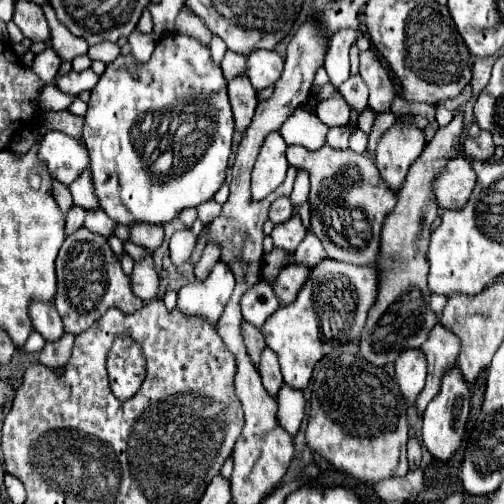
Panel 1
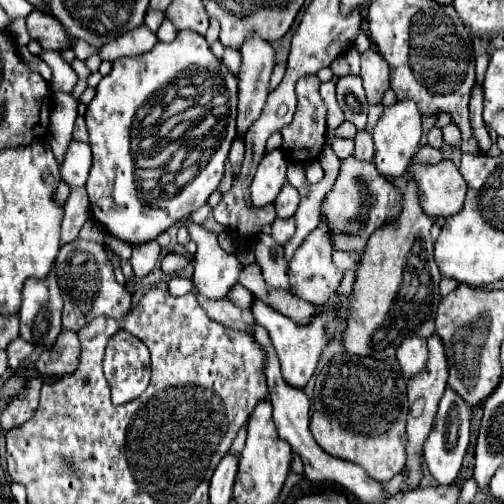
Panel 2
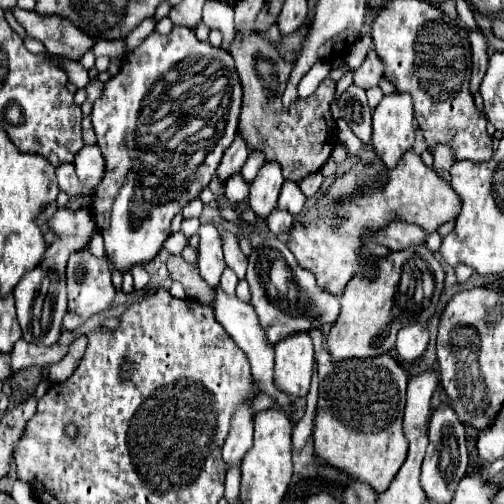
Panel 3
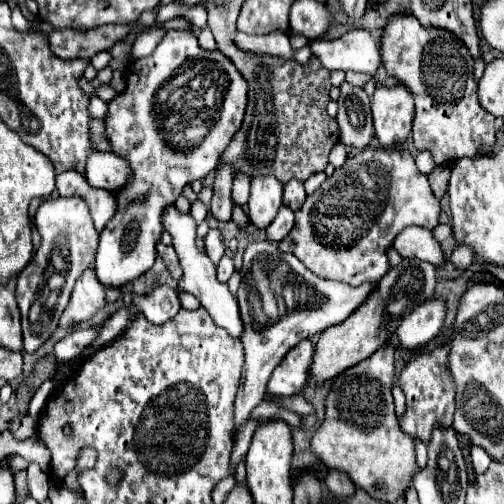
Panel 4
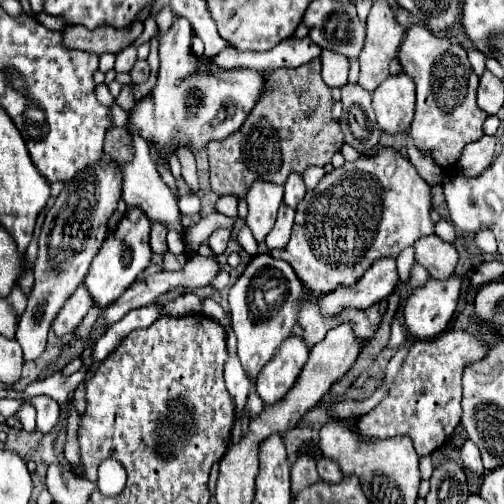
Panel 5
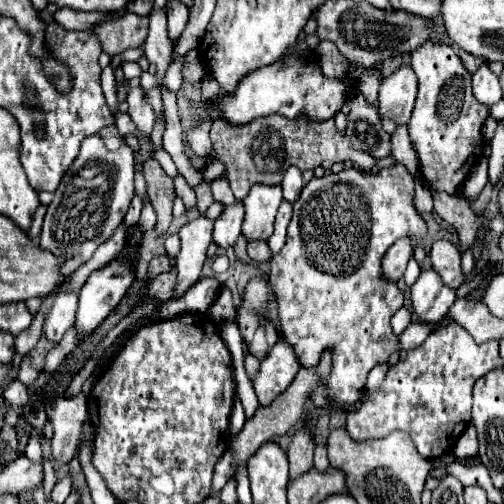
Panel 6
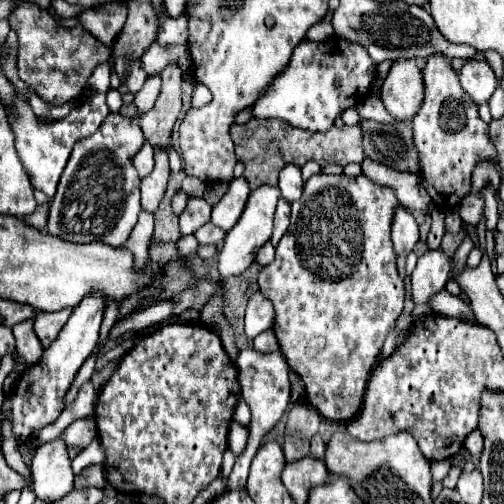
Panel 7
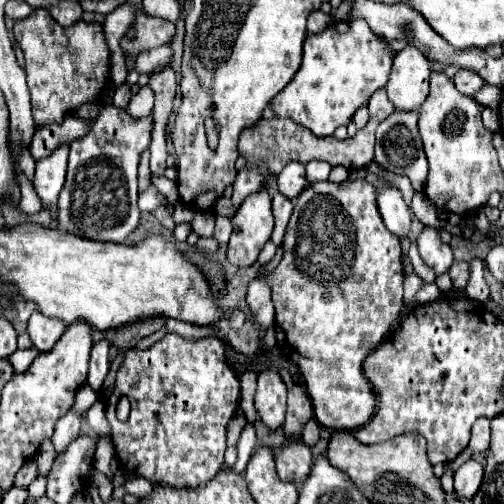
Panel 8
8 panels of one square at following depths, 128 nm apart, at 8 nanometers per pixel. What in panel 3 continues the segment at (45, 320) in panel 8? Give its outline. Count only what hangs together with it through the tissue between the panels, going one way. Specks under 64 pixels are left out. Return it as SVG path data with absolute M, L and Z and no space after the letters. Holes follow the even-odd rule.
M82 250L82 252L76 252L70 256L66 286L68 286L68 312L64 316L64 328L66 330L74 330L74 328L82 326L90 316L100 314L106 308L110 308L110 304L116 296L116 290L114 290L112 280L110 280L108 260L96 258L88 250Z

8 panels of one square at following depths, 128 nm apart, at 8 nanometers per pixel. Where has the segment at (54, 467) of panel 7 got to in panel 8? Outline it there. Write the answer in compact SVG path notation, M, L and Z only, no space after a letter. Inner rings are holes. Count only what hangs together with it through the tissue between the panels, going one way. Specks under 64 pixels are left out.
M72 410L56 422L52 442L54 442L54 448L58 454L68 446L70 440L74 440L82 432L82 426L84 426L84 416L76 414Z

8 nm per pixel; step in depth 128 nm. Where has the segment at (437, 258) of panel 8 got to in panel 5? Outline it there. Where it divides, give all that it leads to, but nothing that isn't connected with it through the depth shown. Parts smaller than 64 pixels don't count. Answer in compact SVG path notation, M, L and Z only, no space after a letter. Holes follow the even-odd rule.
M428 278L428 284L408 298L404 308L404 324L416 340L430 340L444 332L460 298L461 280Z

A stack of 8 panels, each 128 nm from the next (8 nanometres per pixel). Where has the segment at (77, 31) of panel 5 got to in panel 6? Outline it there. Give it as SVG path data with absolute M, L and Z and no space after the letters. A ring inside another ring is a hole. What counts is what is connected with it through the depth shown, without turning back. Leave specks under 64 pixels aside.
M124 14L122 18L112 18L94 28L94 34L100 38L102 48L108 56L122 54L128 48L138 48L148 36L148 16Z

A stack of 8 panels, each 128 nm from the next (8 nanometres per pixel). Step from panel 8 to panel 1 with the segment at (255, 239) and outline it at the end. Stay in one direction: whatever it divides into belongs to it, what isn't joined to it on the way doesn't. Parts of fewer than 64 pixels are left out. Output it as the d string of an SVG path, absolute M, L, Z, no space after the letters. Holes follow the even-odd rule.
M278 132L268 134L252 172L252 198L264 200L286 178L286 144Z

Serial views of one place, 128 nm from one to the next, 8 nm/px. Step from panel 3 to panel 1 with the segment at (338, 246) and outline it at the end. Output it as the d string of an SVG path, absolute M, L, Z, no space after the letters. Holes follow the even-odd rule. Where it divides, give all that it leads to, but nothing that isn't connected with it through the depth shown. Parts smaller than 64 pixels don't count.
M464 156L450 160L444 172L440 172L436 180L432 180L432 192L436 196L436 204L446 210L464 208L474 186L476 186L476 172L472 170L470 162ZM294 262L278 274L278 280L274 284L274 294L280 302L280 306L288 306L288 304L292 304L292 300L296 300L300 288L308 280L308 272L312 272L312 266L308 266L304 262Z

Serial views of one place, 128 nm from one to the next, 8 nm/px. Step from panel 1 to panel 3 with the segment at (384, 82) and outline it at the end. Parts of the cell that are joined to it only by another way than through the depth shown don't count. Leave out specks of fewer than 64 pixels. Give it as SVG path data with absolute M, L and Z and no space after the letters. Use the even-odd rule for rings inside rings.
M370 50L364 62L360 64L360 68L354 70L354 84L360 88L372 88L372 86L378 86L382 76L384 76L384 64L376 56L376 52Z

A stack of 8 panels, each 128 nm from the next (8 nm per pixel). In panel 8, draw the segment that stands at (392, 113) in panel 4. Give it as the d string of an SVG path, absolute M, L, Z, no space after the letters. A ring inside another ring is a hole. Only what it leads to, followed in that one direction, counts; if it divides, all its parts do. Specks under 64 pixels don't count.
M404 48L394 54L386 92L396 110L420 110L428 96L430 62L418 48Z

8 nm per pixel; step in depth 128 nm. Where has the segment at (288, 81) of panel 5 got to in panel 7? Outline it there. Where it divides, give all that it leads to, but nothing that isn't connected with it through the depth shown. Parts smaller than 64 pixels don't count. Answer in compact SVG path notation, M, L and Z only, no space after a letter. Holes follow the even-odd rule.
M252 118L246 124L232 124L230 128L234 146L236 146L236 156L238 160L246 166L244 170L244 178L248 180L250 188L256 190L258 186L276 186L278 184L278 172L288 166L288 164L296 164L296 166L304 166L308 160L318 162L320 166L328 166L328 164L362 164L364 160L364 150L362 150L362 128L358 134L356 126L344 126L342 130L332 128L324 134L320 132L308 132L308 130L300 130L294 128L290 124L286 124L284 120L258 120Z

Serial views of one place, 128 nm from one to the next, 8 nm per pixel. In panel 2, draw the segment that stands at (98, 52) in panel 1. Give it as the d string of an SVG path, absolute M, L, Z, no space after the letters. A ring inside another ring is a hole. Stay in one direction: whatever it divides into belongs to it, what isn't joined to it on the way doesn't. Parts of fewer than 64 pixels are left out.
M140 26L140 28L134 28L132 32L126 32L124 36L118 36L110 44L102 46L100 58L114 62L120 56L140 56L148 52L156 42L158 38L148 30L148 26Z

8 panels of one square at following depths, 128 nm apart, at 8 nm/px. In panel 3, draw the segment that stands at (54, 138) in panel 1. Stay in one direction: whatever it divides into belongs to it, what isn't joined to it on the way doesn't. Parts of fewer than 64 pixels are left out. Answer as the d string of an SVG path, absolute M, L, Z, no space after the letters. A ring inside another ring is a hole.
M84 146L74 160L76 166L76 174L80 178L80 182L86 188L96 188L96 184L100 184L102 176L104 176L104 156L100 152L98 146Z

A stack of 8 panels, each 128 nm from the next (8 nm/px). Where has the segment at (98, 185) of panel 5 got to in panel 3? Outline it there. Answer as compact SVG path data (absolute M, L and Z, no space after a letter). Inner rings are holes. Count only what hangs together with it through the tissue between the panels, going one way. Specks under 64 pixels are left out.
M68 206L58 208L56 214L50 218L50 228L56 234L56 240L46 248L44 260L36 266L36 270L28 272L20 284L14 288L14 300L18 310L18 322L24 334L24 340L30 344L44 344L52 346L58 342L62 334L62 318L66 314L66 264L68 256L72 252L80 252L88 248L88 240L96 228L96 222L92 220L90 208L70 210Z

